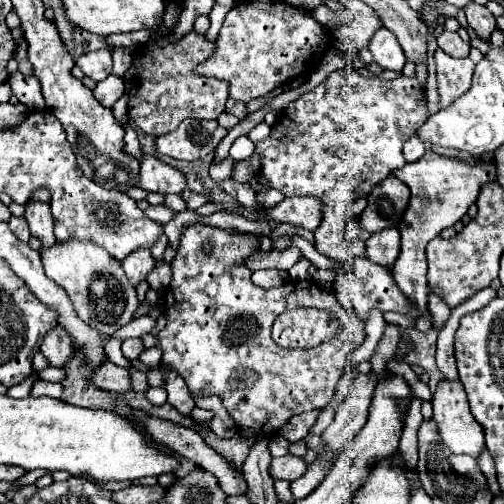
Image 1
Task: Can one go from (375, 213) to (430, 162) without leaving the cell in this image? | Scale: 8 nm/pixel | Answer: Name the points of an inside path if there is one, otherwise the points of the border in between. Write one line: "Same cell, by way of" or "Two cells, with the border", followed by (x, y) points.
Two cells, with the border (393, 174), (410, 189), (410, 201), (398, 227)

